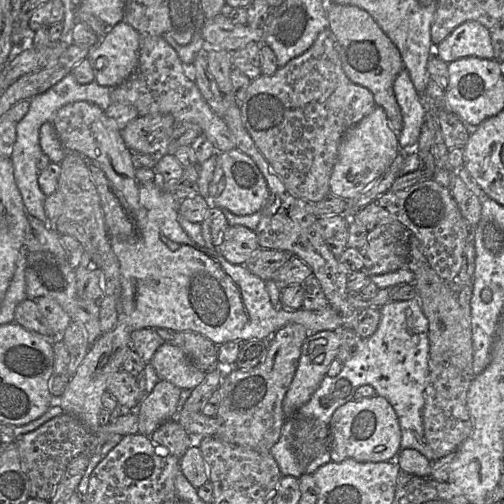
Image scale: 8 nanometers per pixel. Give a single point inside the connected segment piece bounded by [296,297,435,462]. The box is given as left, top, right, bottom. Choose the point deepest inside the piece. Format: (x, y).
(395, 359)

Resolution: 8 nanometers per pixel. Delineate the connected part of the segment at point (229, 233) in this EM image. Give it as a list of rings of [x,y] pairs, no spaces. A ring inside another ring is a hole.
[[[229,225],[218,247],[218,253],[230,263],[244,265],[258,248],[255,231],[242,225]]]

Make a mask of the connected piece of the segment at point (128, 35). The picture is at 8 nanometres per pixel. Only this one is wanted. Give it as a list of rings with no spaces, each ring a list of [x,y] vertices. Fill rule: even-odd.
[[[123,20],[109,28],[98,40],[98,47],[89,53],[87,58],[99,85],[113,88],[130,77],[138,65],[139,39],[140,34]],[[99,57],[105,57],[108,61],[101,69],[96,68]]]

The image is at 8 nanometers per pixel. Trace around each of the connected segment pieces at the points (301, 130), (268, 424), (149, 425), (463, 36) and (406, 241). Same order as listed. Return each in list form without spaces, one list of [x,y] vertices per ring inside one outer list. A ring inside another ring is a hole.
[[[327,28],[306,52],[278,68],[273,75],[262,74],[253,79],[244,101],[240,103],[240,111],[243,124],[255,145],[273,166],[286,189],[295,197],[317,202],[330,192],[329,180],[343,134],[372,113],[376,106],[373,94],[346,76],[336,38]]]
[[[288,323],[268,339],[265,359],[250,370],[233,368],[223,378],[222,400],[217,413],[220,428],[215,437],[223,442],[271,452],[287,420],[283,401],[299,364],[302,346],[309,333],[298,323]]]
[[[160,380],[138,406],[138,433],[150,437],[164,422],[177,421],[181,389]]]
[[[475,20],[460,24],[442,42],[432,46],[432,55],[446,63],[464,57],[495,57],[489,30]]]
[[[398,221],[384,222],[375,226],[368,232],[365,244],[359,248],[364,260],[362,270],[372,276],[393,272],[408,266],[411,235],[411,232]]]

